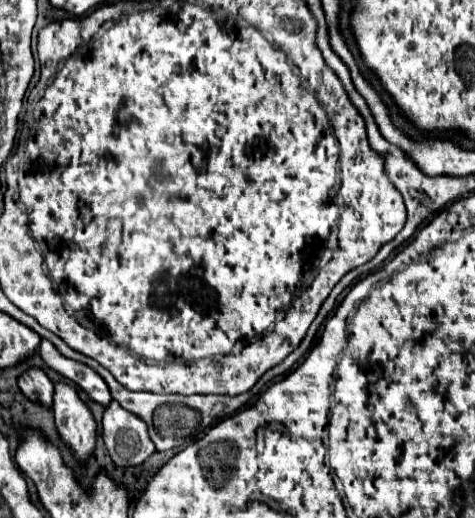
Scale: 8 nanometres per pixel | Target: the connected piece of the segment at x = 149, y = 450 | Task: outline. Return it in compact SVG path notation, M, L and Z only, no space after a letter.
M112 401L104 411L104 443L112 461L118 467L136 467L144 463L156 449L148 437L148 427L142 419L122 409Z

